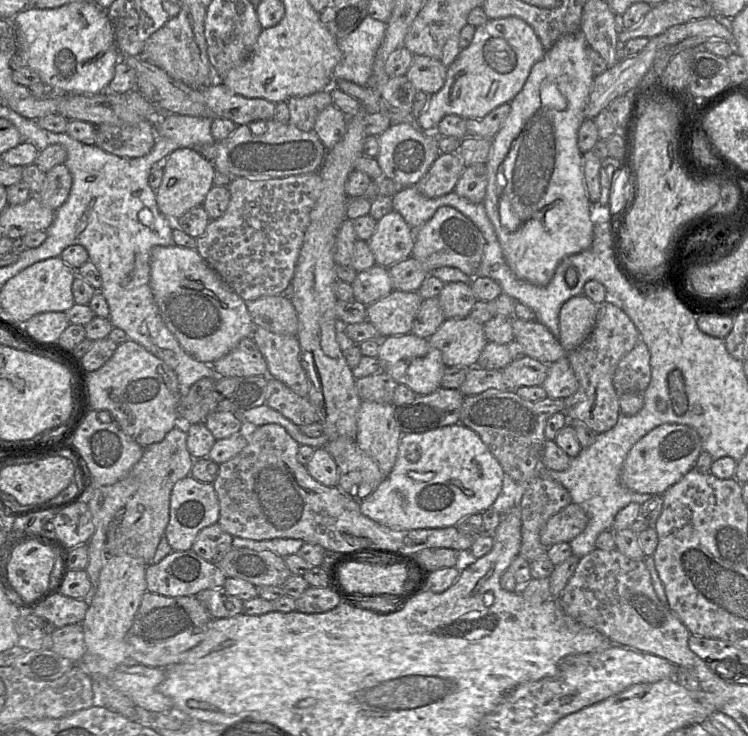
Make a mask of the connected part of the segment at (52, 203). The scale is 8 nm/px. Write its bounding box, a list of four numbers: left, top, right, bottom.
[37,164,72,211]

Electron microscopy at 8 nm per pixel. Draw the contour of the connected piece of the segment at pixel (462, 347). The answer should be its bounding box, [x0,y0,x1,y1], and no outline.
[428,316,488,367]

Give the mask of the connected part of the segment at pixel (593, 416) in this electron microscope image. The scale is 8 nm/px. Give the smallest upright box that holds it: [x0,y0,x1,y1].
[565,302,640,433]

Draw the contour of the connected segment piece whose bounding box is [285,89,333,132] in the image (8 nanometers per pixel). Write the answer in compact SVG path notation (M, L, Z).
M329 89L312 95L290 98L288 101L290 123L298 129L309 132L314 130L317 116L333 104Z

